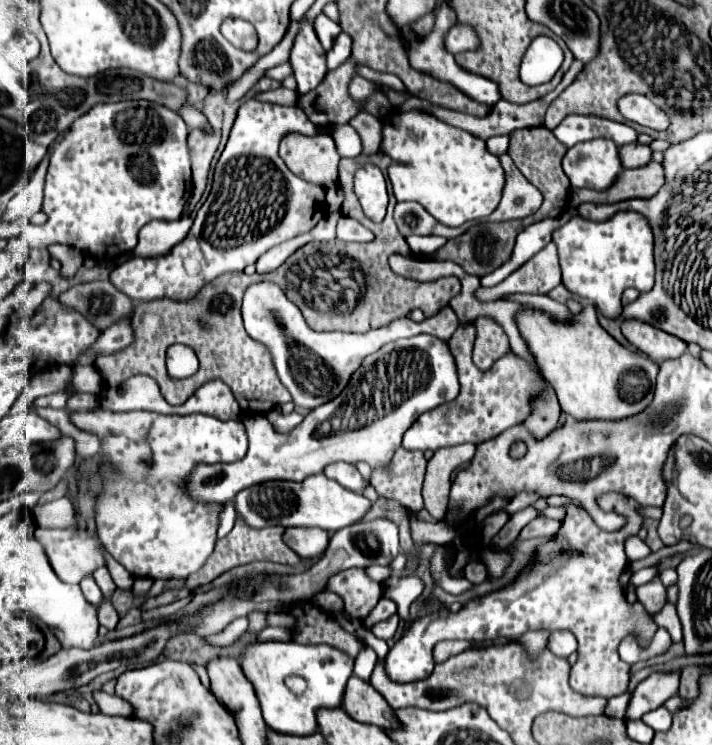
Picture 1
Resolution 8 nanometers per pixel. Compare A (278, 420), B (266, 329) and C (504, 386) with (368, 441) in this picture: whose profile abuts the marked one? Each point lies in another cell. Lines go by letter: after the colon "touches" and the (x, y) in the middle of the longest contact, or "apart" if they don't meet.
A: touches (280, 430)
B: touches (373, 353)
C: touches (441, 403)

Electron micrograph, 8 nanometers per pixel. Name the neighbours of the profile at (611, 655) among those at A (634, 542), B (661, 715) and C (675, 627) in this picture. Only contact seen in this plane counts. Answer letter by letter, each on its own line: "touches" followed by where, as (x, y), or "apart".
A: touches (623, 547)
B: apart
C: touches (654, 622)

